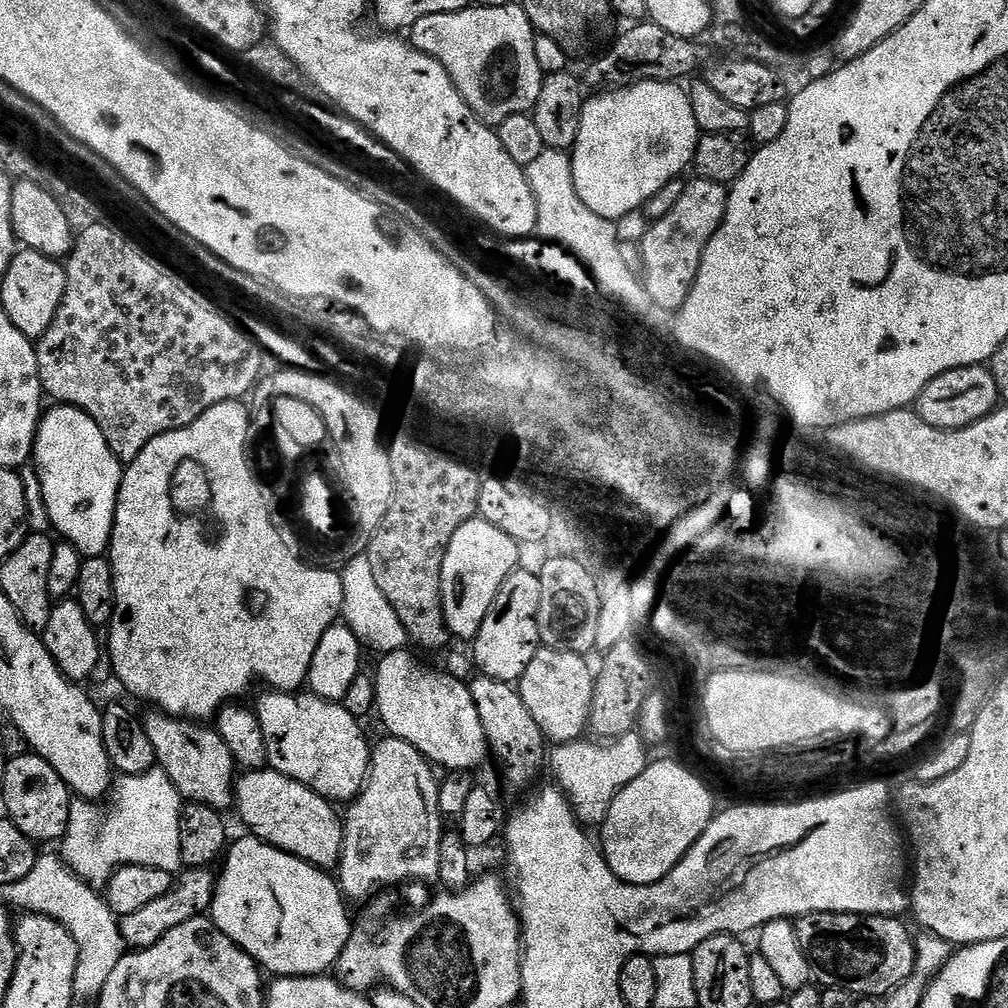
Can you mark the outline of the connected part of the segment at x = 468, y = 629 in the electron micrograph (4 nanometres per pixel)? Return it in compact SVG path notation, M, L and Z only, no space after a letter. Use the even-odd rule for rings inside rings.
M473 518L458 526L458 534L450 538L450 546L442 562L440 583L446 626L455 639L457 636L465 642L475 640L502 582L506 582L509 574L516 571L521 563L520 552L521 545L516 544L510 534L502 534L498 526L490 526L490 522Z

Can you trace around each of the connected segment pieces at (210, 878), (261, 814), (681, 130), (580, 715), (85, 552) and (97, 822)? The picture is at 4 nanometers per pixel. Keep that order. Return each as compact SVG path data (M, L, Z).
M211 867L188 868L179 873L172 889L155 902L149 902L138 910L138 914L126 914L119 917L121 938L129 949L139 950L154 946L161 938L166 938L170 930L182 926L182 922L190 922L196 916L205 915L211 909L212 899L216 893L217 873Z
M248 770L237 779L234 789L234 808L240 811L240 820L247 831L265 844L273 844L278 850L289 852L307 864L316 868L332 870L339 865L342 846L344 845L344 821L341 813L336 813L333 801L319 796L314 790L302 786L294 778L271 770Z
M641 80L589 95L585 99L578 138L570 155L574 190L578 190L578 198L582 198L594 214L620 222L631 212L639 213L648 199L666 186L666 182L683 177L683 172L689 171L702 133L698 122L694 122L688 93L680 87L679 83L667 80Z
M541 646L530 658L526 674L518 682L518 691L526 710L530 710L538 730L542 730L545 741L553 745L574 743L589 731L588 719L594 702L596 678L594 668L587 664L579 652L554 650Z
M69 404L52 407L56 408L41 415L34 449L34 471L42 486L49 525L57 528L81 556L103 556L112 543L120 480L124 477L122 462L106 446L106 438L90 414Z
M151 768L141 776L120 776L110 790L112 804L75 799L71 804L70 822L60 847L67 864L86 882L105 887L113 873L126 865L150 866L151 869L179 873L183 867L181 858L181 814L184 801L170 778L159 768Z

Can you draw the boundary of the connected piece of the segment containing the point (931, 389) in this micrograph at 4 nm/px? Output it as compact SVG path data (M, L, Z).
M975 364L938 374L938 378L924 387L922 394L916 399L914 411L922 418L922 422L941 428L944 432L952 432L955 428L965 428L986 418L996 411L1000 403L1001 398L991 367Z

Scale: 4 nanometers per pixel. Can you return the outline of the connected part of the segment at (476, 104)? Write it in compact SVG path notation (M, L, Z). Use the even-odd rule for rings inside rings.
M505 2L502 6L493 8L469 6L457 12L430 14L412 24L410 43L422 54L430 54L430 58L442 62L446 74L452 76L458 94L462 94L470 110L474 110L474 114L482 123L498 126L514 114L531 113L538 102L538 94L542 94L546 73L538 66L538 57L534 55L537 35L521 5Z

